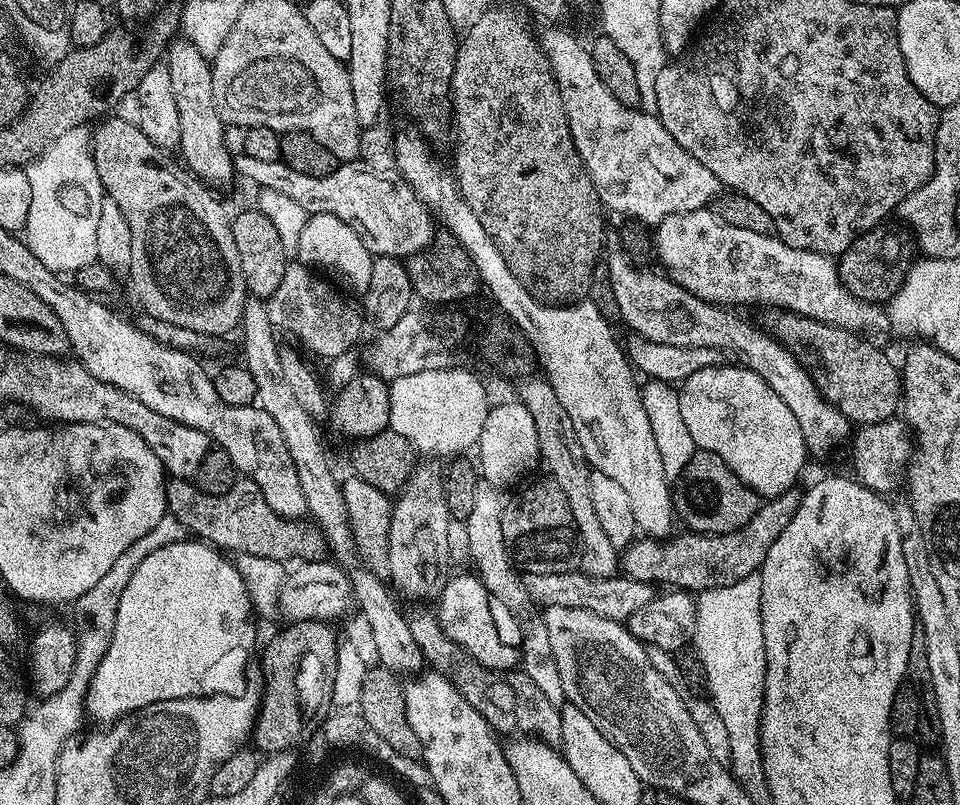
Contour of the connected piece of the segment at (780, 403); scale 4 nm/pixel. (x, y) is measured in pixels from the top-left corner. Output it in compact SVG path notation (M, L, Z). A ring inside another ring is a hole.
M743 366L704 368L690 374L679 385L678 391L682 418L699 451L718 454L718 458L742 478L744 485L755 490L761 498L780 496L797 487L796 479L804 468L804 459L810 456L802 436L802 426L798 426L798 418L794 418L790 406L786 406L786 402L762 378L758 378L758 374Z

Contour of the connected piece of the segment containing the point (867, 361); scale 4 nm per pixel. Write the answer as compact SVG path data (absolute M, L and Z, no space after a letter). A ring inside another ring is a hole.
M776 310L771 313L772 316L768 320L768 324L766 323L766 328L772 336L775 337L775 340L778 341L779 344L783 348L789 348L790 351L796 355L797 358L800 359L801 364L807 368L808 372L814 378L814 382L816 383L817 388L820 389L820 392L824 397L838 409L841 414L843 414L849 422L856 426L863 426L868 424L880 423L883 420L893 419L901 411L902 408L902 372L899 367L896 368L892 365L892 360L887 356L886 353L883 352L882 349L879 348L876 344L871 344L871 339L865 338L859 332L851 332L850 330L846 330L845 328L839 328L838 326L830 326L826 322L818 322L817 320L811 320L809 316L800 316L796 312L786 312L783 310Z

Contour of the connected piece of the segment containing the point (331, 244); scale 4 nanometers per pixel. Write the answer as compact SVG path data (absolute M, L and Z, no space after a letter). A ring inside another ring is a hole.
M334 214L309 215L306 226L302 226L302 234L298 234L295 259L327 274L341 289L349 288L356 294L362 294L370 286L370 266L374 259L372 252L366 250L364 240L358 238L356 231L342 222L342 218L334 218Z

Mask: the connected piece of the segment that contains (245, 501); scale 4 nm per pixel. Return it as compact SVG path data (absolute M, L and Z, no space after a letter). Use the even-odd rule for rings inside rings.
M172 478L166 484L166 498L168 512L178 518L178 522L182 522L185 533L225 553L258 554L258 558L274 558L281 562L289 562L295 556L297 561L307 562L325 555L324 534L316 524L304 518L288 520L274 514L266 498L262 498L262 490L258 490L256 483L250 479L237 479L236 484L226 490L226 494L211 496L191 479Z

